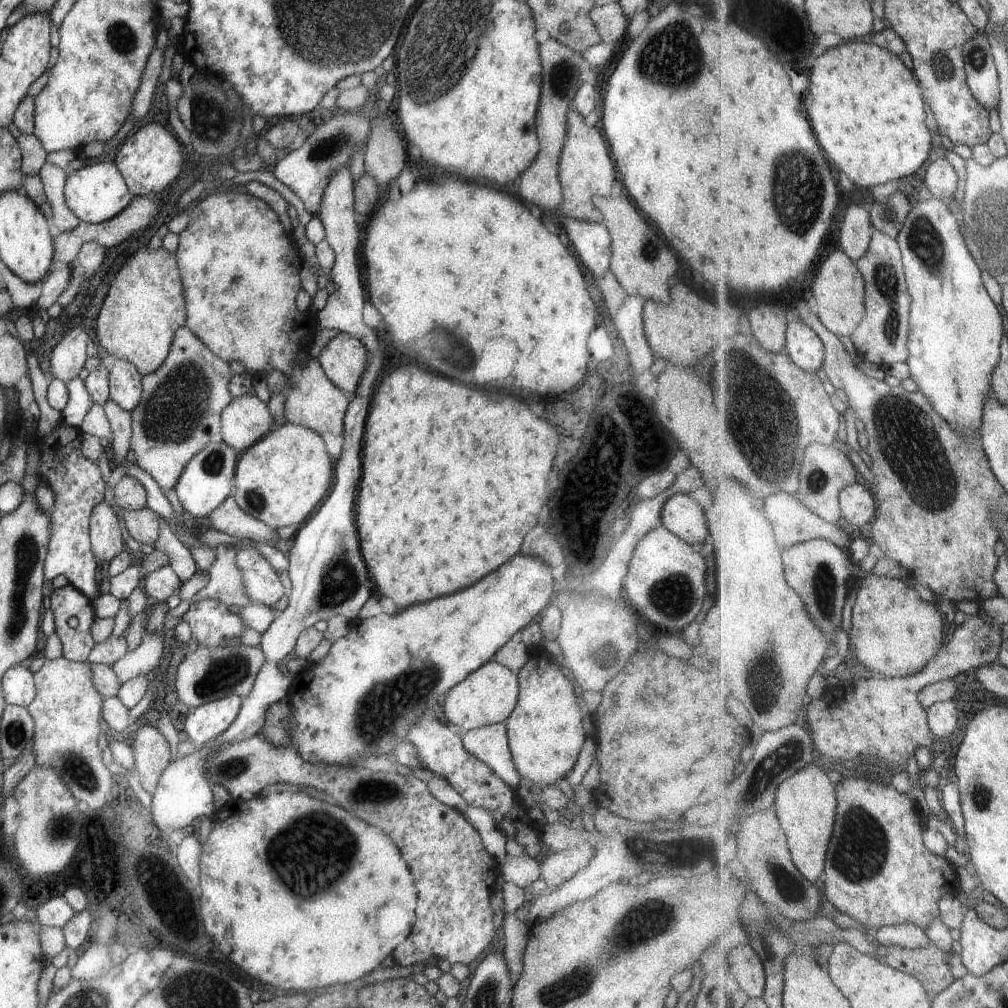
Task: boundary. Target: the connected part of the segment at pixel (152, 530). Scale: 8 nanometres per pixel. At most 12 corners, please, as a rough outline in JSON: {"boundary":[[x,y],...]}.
{"boundary":[[146,506],[125,511],[127,534],[152,546],[160,516]]}

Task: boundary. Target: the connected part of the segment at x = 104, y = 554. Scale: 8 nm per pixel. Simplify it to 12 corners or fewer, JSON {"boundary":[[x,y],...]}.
{"boundary":[[92,508],[88,537],[97,563],[125,548],[115,508]]}

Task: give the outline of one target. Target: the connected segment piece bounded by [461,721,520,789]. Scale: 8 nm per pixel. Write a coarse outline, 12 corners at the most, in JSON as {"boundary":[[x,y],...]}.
{"boundary":[[503,721],[461,732],[463,748],[516,789]]}

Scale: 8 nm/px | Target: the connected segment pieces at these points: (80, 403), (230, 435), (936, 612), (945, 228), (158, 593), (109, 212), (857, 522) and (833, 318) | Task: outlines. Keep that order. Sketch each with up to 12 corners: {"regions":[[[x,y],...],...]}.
{"regions":[[[73,377],[65,384],[66,407],[61,422],[79,428],[93,403],[84,382]],[[252,392],[220,414],[221,440],[240,453],[269,432]],[[866,574],[850,646],[882,677],[920,674],[947,615],[910,583]],[[951,199],[896,236],[907,364],[963,437],[982,429],[1005,320]],[[165,565],[143,576],[151,602],[165,602],[183,583]],[[113,161],[68,172],[67,208],[86,223],[132,199]],[[865,485],[840,495],[843,521],[854,533],[874,521],[876,500]],[[843,250],[820,264],[817,316],[834,334],[866,317],[865,284]]]}

